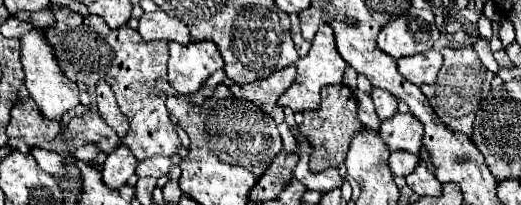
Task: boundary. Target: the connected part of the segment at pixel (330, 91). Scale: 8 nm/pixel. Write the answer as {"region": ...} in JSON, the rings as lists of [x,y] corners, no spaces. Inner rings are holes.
{"region":[[[326,85],[322,91],[322,103],[314,111],[304,111],[304,123],[300,125],[300,131],[304,137],[310,139],[312,155],[310,155],[310,171],[326,171],[330,167],[340,167],[346,161],[348,145],[352,139],[352,133],[360,127],[358,109],[354,91],[346,85]]]}

